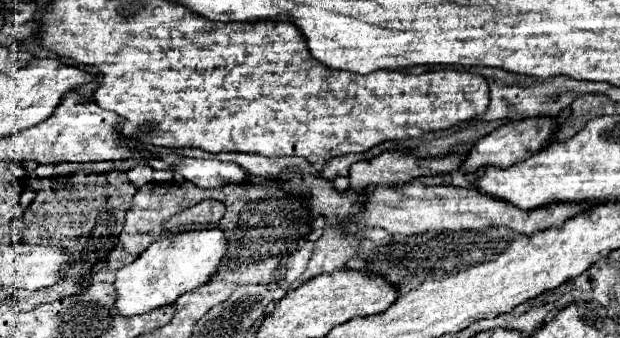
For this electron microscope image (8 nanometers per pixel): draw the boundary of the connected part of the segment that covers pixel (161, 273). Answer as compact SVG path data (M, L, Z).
M202 228L202 230L186 230L170 238L162 238L152 242L138 260L118 270L116 276L116 308L124 316L138 316L160 308L164 304L176 302L178 296L206 284L210 276L218 270L228 248L228 238L220 228Z

